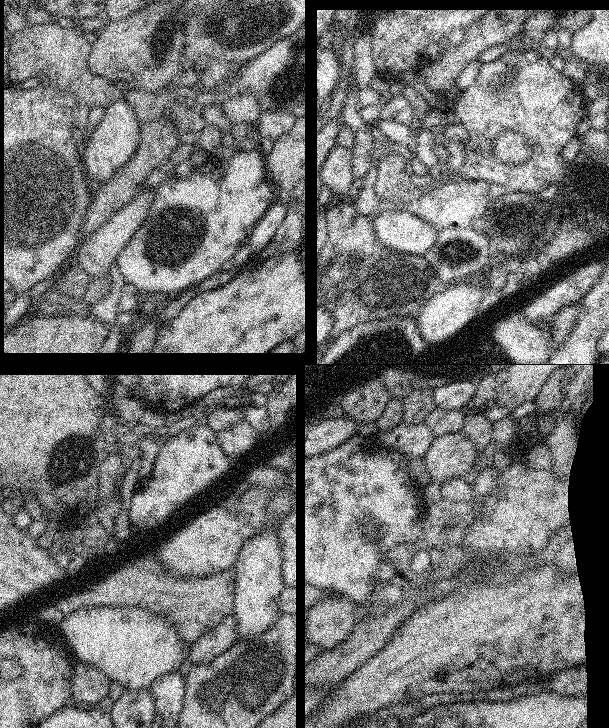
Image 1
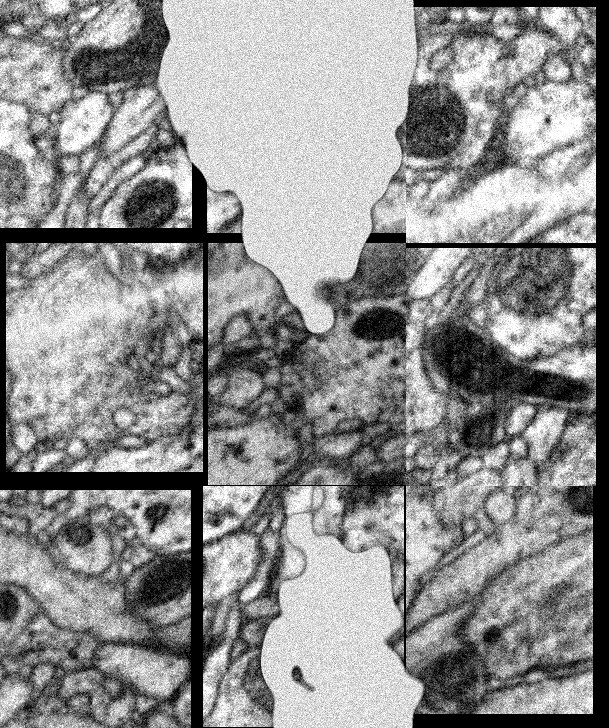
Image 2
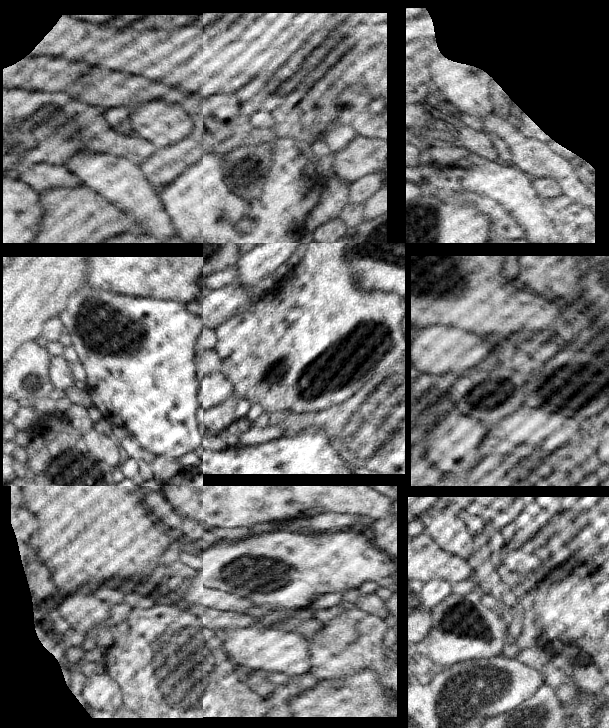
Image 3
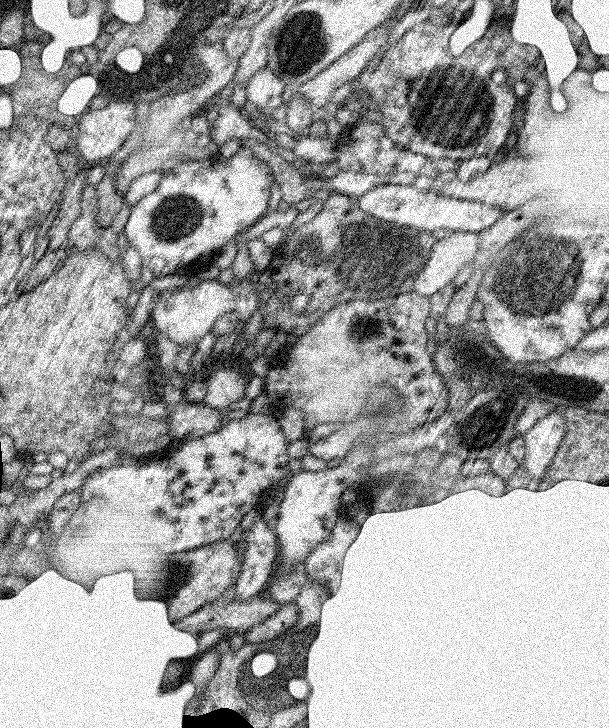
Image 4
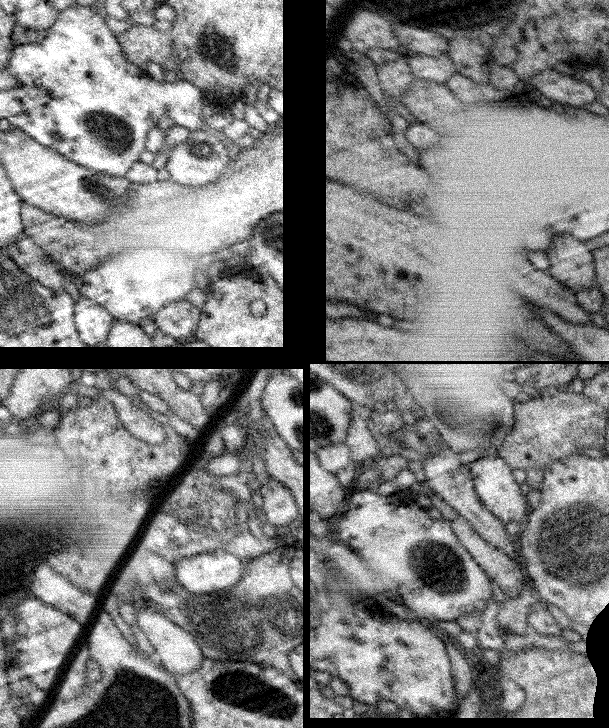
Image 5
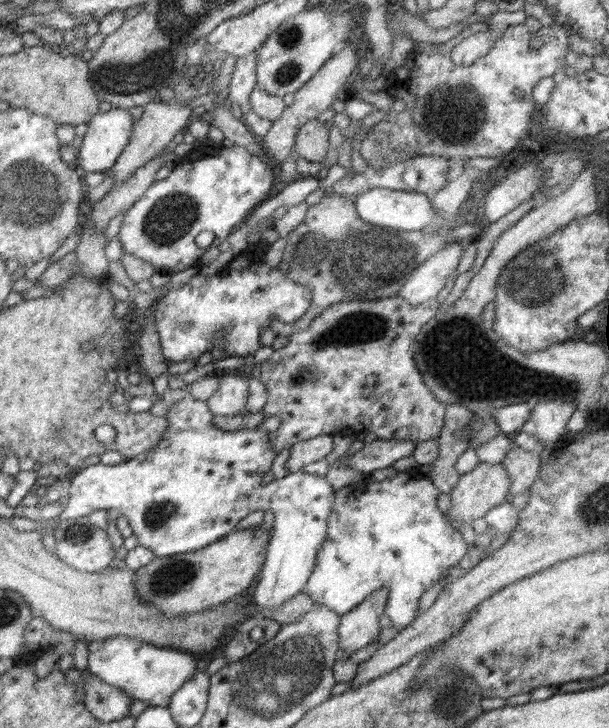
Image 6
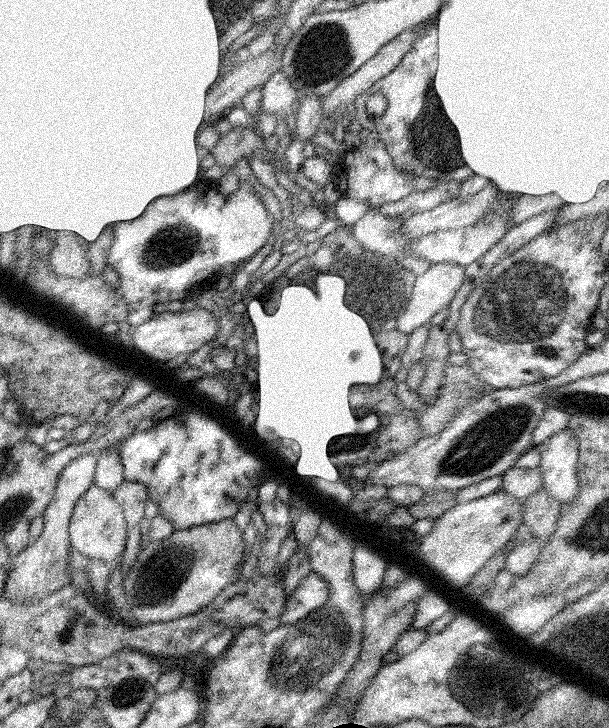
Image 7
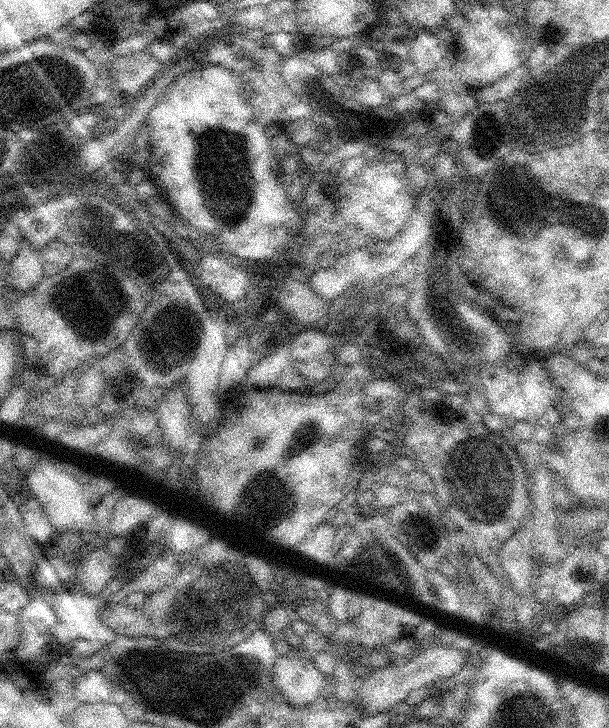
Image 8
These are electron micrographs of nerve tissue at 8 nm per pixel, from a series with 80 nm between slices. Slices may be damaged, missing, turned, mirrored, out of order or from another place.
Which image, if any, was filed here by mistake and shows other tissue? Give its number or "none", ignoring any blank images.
8

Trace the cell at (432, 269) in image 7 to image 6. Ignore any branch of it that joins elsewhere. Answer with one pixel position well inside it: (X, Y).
(424, 285)

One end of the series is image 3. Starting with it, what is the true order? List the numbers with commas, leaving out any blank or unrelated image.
3, 1, 5, 6, 2, 4, 7

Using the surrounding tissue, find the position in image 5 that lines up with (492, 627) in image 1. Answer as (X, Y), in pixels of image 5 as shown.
(407, 261)

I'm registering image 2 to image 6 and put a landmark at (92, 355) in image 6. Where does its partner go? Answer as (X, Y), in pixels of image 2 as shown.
(109, 336)

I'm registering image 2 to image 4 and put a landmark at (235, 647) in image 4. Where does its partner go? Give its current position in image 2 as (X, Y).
(244, 642)

